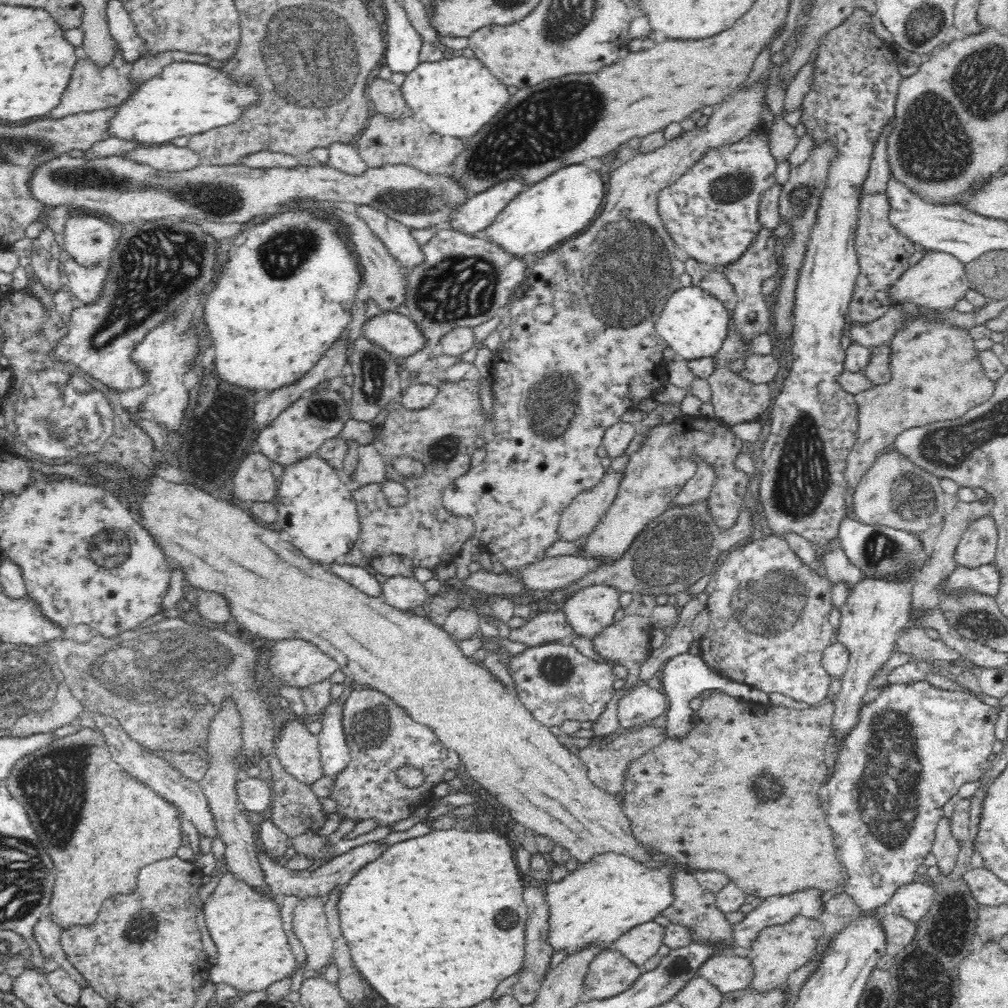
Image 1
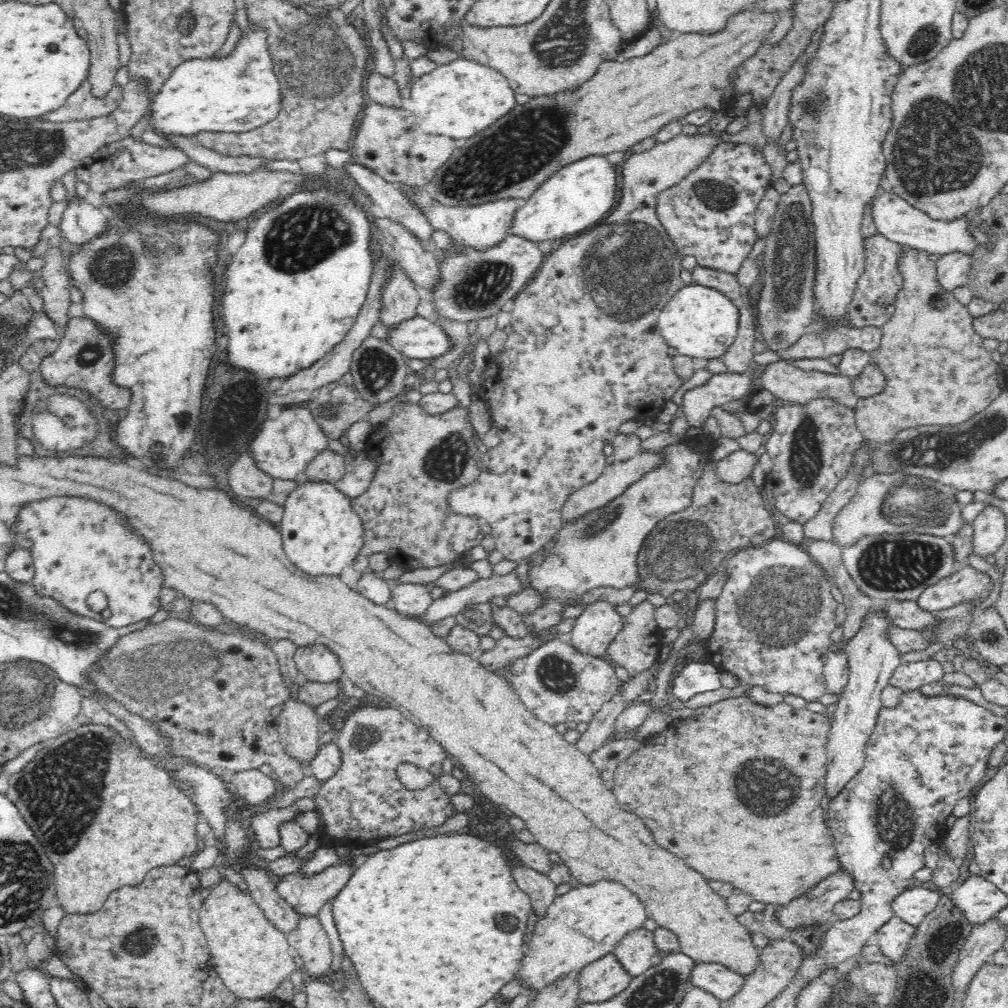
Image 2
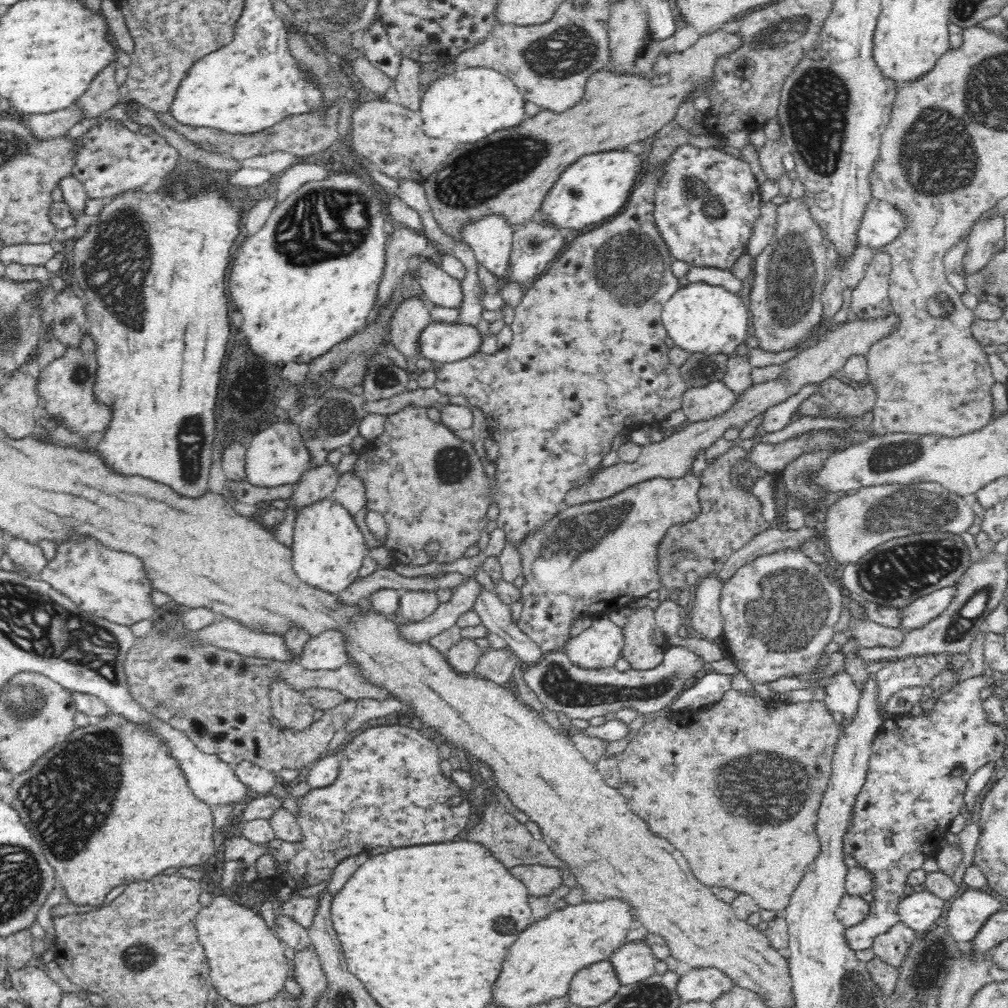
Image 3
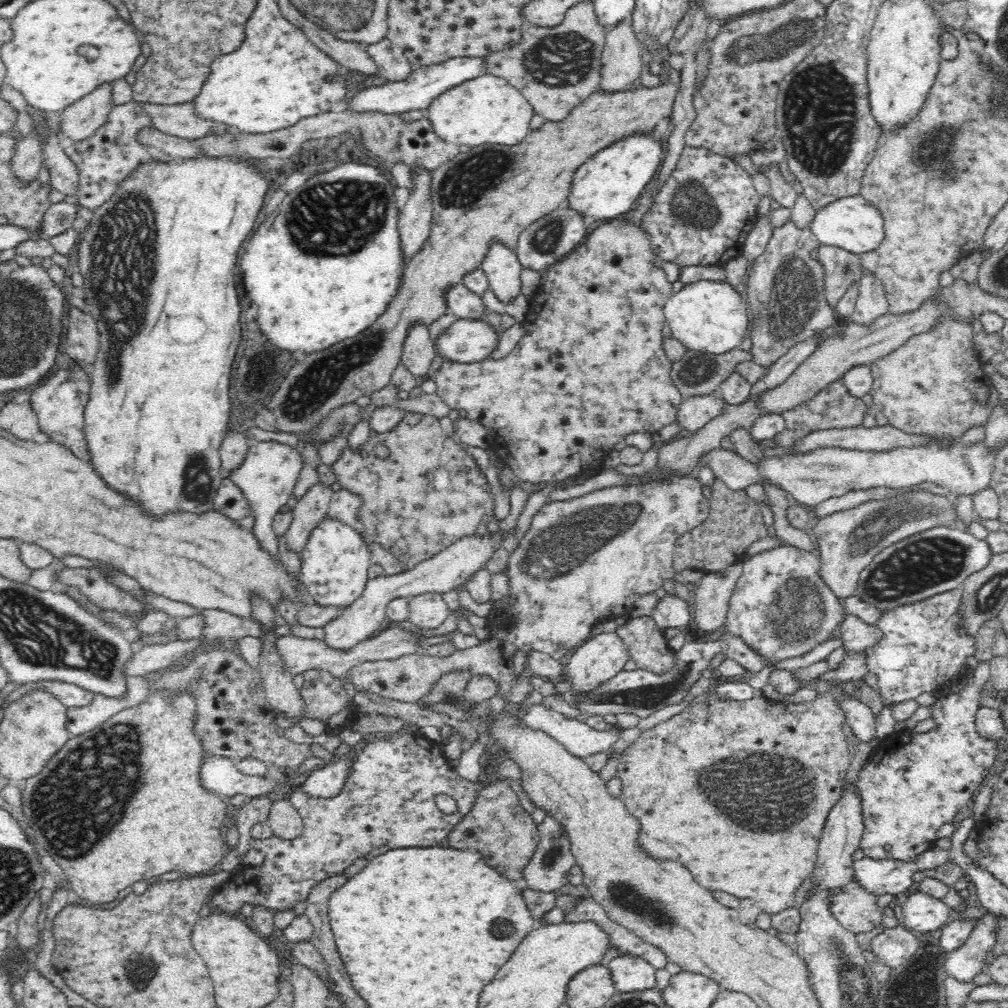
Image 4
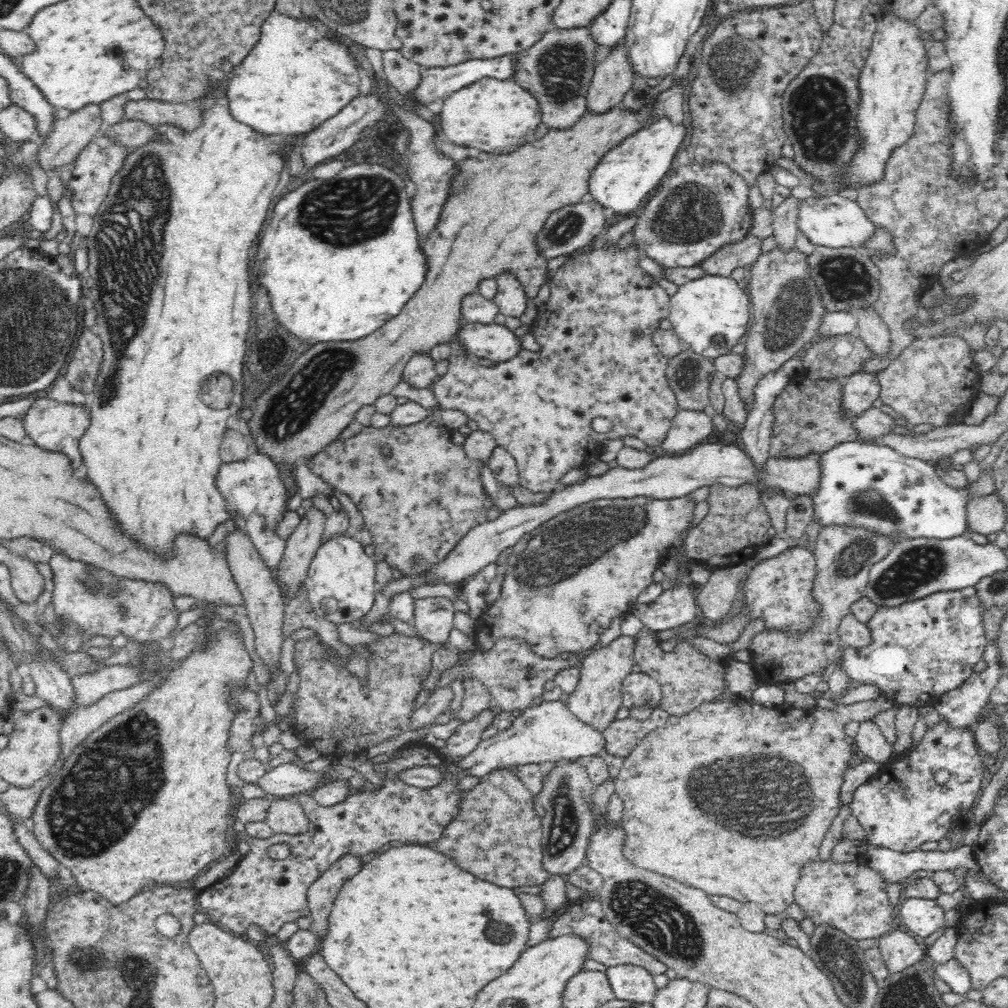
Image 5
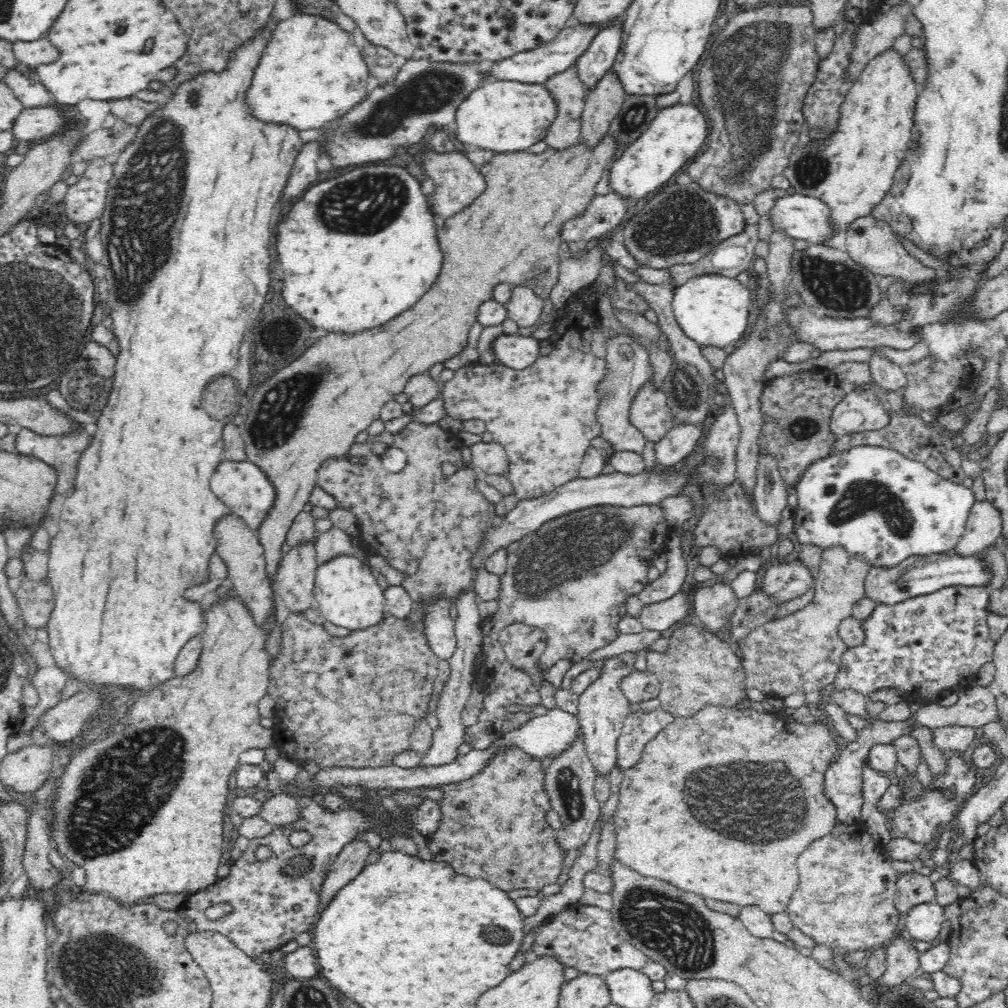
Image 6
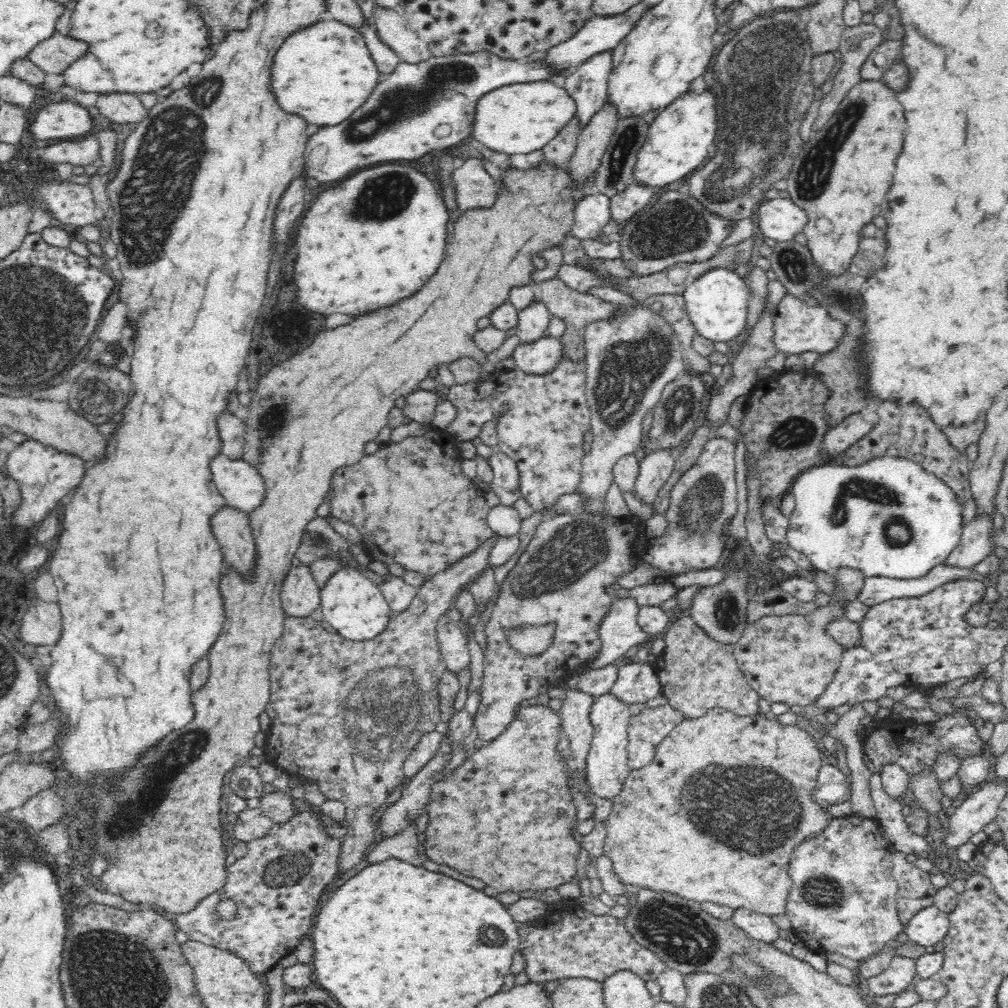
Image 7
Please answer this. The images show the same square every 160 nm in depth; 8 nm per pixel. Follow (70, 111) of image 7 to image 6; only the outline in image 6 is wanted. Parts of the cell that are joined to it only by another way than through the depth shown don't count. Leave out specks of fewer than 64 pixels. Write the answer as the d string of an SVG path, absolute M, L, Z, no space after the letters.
M24 107L11 125L10 132L15 140L39 142L47 136L62 132L68 124L64 112L54 107Z

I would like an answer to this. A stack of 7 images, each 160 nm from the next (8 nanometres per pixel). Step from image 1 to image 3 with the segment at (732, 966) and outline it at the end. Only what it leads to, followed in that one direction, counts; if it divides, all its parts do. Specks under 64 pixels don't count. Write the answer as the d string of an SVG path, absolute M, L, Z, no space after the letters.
M716 967L693 968L680 976L677 987L684 1002L704 1000L712 1004L722 994L736 988L732 978Z

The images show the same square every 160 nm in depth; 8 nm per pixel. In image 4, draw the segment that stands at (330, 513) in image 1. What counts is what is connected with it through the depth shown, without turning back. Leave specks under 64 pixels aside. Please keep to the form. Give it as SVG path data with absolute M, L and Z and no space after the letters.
M322 517L316 528L310 532L302 552L299 552L301 565L299 574L306 583L313 603L321 606L348 607L356 602L368 580L370 552L360 534L336 517Z

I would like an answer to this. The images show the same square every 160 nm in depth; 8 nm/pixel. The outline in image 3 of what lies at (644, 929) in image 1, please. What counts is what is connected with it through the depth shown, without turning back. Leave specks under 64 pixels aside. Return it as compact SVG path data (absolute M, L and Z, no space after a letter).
M644 939L624 943L609 959L622 985L632 984L656 972L656 958L652 947Z

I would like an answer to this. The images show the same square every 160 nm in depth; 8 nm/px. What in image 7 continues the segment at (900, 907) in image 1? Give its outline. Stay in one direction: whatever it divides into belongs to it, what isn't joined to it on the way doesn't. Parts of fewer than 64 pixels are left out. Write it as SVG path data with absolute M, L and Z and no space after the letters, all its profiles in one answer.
M936 905L919 910L904 926L909 941L921 946L934 946L946 936L949 920L948 913Z

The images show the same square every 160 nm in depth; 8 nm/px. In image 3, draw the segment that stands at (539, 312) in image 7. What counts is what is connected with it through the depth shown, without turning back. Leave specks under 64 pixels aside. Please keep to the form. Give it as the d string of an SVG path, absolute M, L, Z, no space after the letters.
M489 214L464 221L457 234L470 247L478 264L502 277L509 264L514 231L514 224L500 214Z

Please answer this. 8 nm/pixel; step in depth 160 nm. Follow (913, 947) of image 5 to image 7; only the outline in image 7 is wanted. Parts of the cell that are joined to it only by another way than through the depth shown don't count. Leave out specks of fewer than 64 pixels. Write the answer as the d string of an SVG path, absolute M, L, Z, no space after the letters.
M893 955L890 966L879 974L867 979L870 991L875 996L899 994L913 987L917 980L916 963L907 956Z

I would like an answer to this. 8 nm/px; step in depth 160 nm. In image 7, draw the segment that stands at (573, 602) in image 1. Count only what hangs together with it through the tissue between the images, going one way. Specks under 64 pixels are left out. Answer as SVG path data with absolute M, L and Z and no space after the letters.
M608 691L595 696L588 709L593 737L586 760L586 777L588 777L592 792L596 794L596 797L612 800L614 796L618 796L624 779L631 771L626 764L627 730L632 716L628 706L628 703L618 699L614 693Z

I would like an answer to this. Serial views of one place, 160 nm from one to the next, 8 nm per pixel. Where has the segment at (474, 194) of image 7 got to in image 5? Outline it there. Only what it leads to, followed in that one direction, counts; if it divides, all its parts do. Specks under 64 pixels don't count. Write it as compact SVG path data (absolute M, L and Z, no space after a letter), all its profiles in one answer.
M404 106L396 108L394 115L398 122L402 123L404 129L410 131L410 144L408 144L408 154L406 156L406 170L410 180L416 184L416 192L409 200L410 210L412 213L414 230L417 234L417 241L421 245L427 236L432 232L435 224L438 222L440 211L445 201L450 178L455 167L454 160L444 158L433 145L433 134L437 130L432 124L426 122L420 114Z

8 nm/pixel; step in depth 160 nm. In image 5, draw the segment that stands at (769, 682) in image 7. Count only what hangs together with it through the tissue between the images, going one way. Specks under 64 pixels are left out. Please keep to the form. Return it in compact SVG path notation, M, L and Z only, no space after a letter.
M830 524L830 526L822 526L818 536L816 536L816 544L814 544L815 560L817 561L817 572L815 581L813 582L813 596L818 598L819 604L822 606L821 616L818 616L817 623L805 635L798 638L791 638L782 632L762 631L753 636L752 642L748 647L752 659L752 666L758 672L762 680L770 682L770 685L779 682L792 681L801 679L807 675L820 674L825 675L830 666L837 665L840 661L840 653L843 647L839 642L837 633L838 625L845 614L850 613L849 608L856 600L865 596L867 580L869 579L870 568L886 557L890 550L901 539L903 532L890 532L890 536L884 536L882 533L871 531L862 525L846 525L846 524Z

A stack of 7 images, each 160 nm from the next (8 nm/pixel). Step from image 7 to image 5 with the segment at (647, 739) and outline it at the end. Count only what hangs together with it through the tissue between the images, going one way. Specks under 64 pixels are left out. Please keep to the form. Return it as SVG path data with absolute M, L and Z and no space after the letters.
M660 708L653 711L646 720L631 717L615 718L603 728L603 737L606 741L604 753L624 758L650 730L663 725L669 715Z

